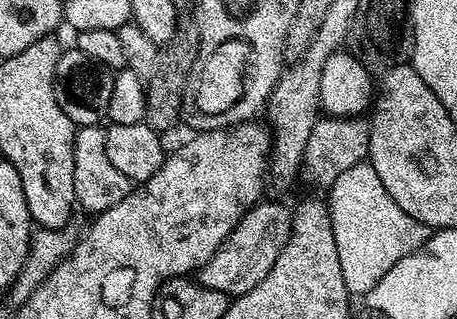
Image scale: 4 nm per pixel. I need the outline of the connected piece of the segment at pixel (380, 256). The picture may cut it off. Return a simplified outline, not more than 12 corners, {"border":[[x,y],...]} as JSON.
{"border":[[367,162],[329,188],[348,295],[365,296],[428,227]]}

